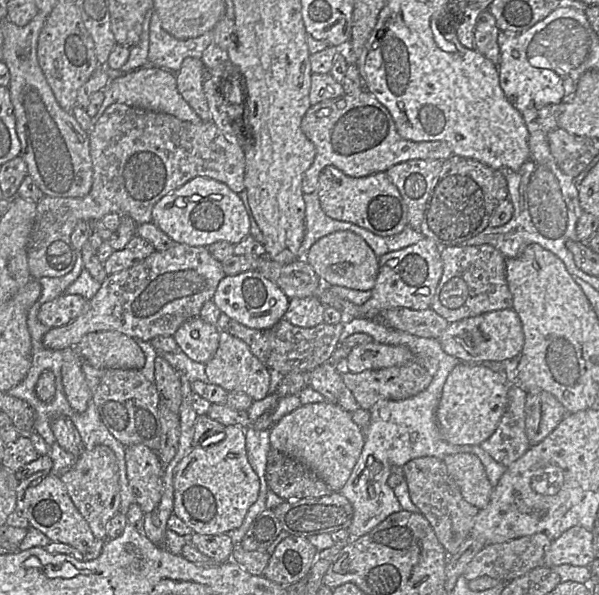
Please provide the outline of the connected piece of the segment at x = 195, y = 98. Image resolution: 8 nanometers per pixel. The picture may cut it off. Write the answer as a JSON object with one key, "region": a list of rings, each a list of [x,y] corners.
{"region":[[[185,58],[175,73],[177,90],[203,122],[212,122],[203,92],[205,67],[198,58]]]}

